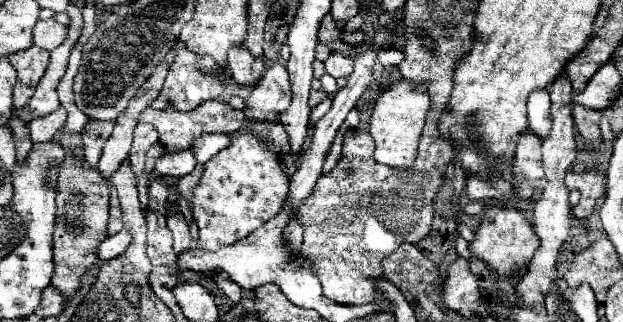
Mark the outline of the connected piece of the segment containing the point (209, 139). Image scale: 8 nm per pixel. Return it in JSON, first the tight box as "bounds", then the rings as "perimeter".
{"bounds":[191,133,229,163],"perimeter":[[[207,133],[195,139],[191,151],[197,163],[205,163],[207,159],[211,159],[215,153],[219,153],[227,145],[229,145],[229,139],[223,133]]]}

